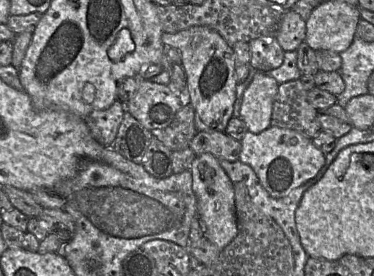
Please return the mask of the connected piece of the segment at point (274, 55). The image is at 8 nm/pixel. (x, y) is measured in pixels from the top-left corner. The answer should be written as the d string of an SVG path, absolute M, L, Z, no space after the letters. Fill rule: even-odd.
M260 37L249 42L249 65L260 72L268 72L281 66L285 51L275 37Z

